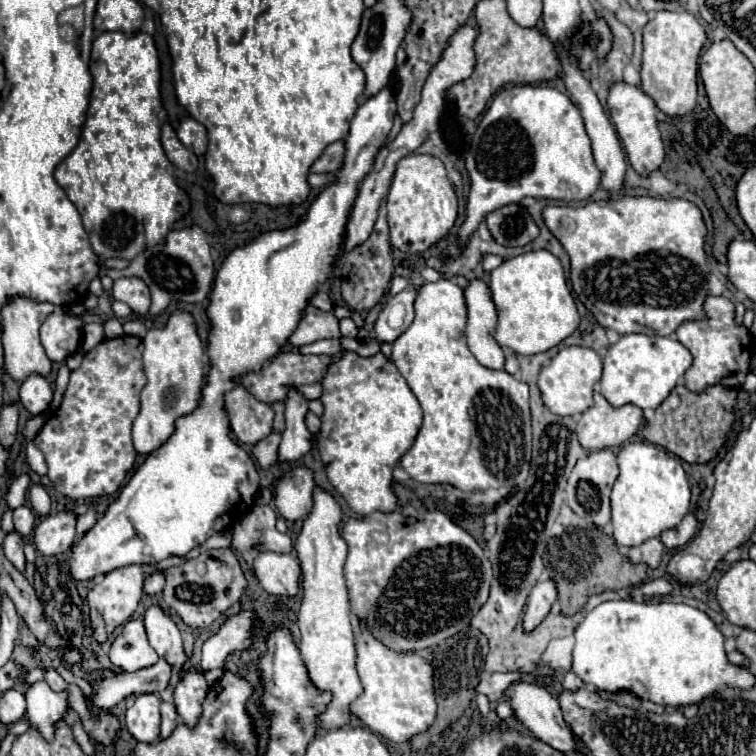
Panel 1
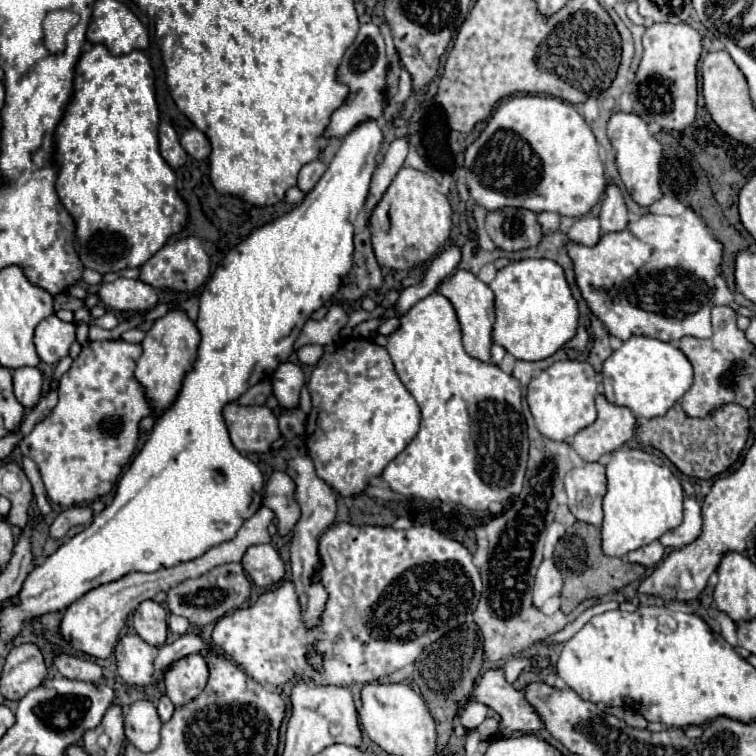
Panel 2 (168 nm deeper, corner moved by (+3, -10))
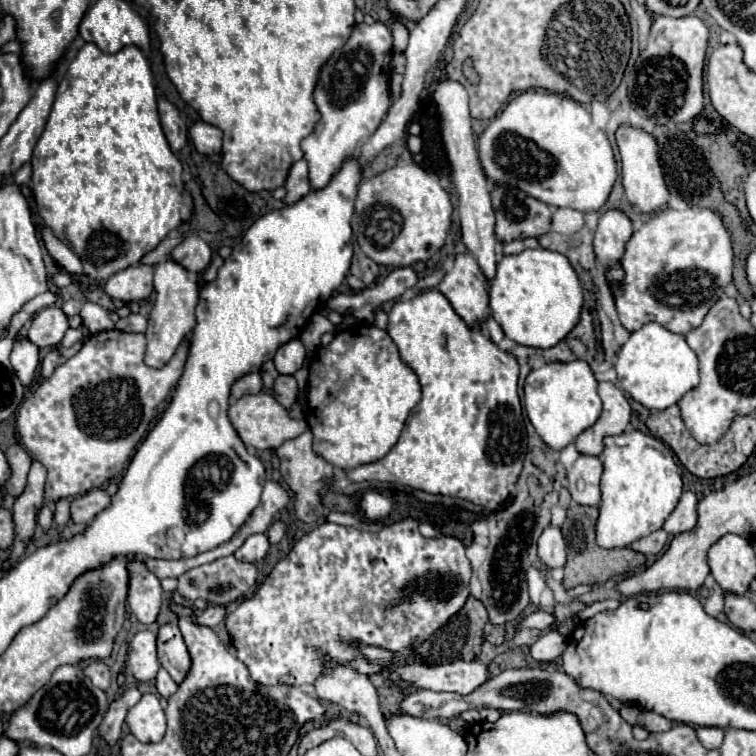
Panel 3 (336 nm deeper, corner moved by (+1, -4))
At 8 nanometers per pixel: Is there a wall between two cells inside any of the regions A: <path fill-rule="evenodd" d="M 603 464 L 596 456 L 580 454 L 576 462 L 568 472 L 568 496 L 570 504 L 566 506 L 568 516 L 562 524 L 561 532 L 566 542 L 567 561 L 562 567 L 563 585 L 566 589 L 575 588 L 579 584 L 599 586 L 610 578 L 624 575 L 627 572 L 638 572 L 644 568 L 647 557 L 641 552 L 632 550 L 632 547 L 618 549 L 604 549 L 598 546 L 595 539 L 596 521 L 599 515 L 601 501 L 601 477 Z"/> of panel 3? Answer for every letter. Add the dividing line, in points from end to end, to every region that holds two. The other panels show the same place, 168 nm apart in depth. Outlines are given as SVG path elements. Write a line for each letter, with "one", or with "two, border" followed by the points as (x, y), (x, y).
A: two, border (570, 502), (584, 505), (598, 507)

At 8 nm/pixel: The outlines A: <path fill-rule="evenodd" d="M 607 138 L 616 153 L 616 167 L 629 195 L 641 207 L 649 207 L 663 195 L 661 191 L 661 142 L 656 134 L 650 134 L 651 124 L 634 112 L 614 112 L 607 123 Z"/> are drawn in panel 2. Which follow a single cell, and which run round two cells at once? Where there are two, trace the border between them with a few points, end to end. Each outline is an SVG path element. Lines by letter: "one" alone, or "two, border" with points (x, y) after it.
A: one

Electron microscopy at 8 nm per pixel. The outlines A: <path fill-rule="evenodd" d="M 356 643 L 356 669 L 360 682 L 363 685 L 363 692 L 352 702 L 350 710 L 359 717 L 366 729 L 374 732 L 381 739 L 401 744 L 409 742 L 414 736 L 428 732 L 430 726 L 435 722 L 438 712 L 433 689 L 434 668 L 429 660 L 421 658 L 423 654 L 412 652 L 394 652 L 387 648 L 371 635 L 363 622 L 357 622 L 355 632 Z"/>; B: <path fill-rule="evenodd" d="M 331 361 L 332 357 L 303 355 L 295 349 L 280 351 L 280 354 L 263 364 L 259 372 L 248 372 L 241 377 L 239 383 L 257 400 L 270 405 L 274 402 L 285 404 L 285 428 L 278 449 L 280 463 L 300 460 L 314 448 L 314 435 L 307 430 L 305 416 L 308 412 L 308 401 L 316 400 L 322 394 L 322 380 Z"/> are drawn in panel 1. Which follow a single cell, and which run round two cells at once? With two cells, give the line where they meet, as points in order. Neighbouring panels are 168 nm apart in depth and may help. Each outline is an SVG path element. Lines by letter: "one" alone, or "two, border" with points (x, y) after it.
A: one
B: two, border (308, 400), (293, 386), (286, 393), (284, 401)

